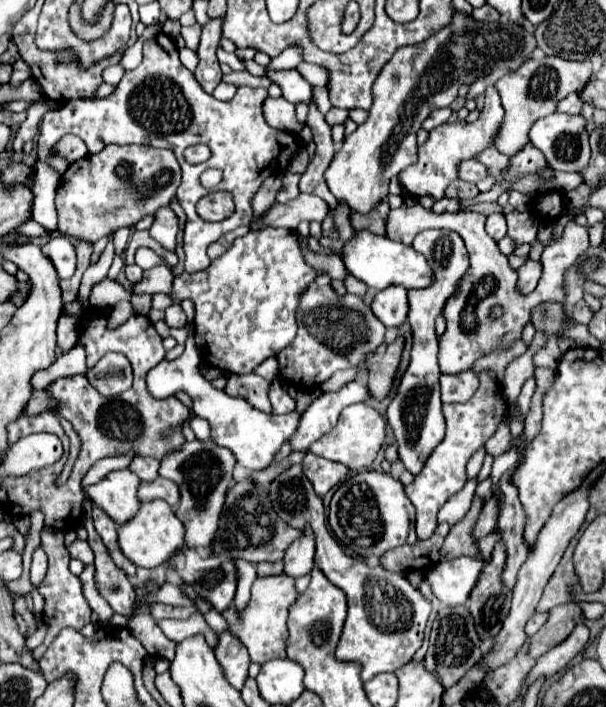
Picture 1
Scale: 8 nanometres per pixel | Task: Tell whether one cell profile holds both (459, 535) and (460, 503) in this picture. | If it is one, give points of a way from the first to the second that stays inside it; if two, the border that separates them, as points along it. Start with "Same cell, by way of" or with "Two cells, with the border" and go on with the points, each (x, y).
Two cells, with the border (451, 526), (454, 526), (458, 521), (460, 521), (460, 519), (463, 519), (466, 516), (466, 513), (470, 510), (473, 498), (475, 496)

